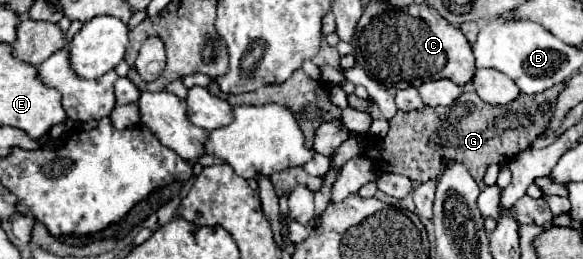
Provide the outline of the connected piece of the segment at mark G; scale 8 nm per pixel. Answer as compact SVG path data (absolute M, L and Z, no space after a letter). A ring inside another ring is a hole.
M561 82L541 94L519 94L505 106L491 106L487 102L481 102L475 92L463 92L451 106L425 106L423 110L409 112L399 110L391 118L391 130L381 144L359 144L357 138L349 138L335 150L333 162L337 168L341 168L355 156L367 156L371 162L375 162L373 166L377 172L393 172L403 174L413 182L427 182L441 176L441 162L443 158L449 158L465 164L469 174L481 182L489 164L513 160L521 150L529 148L533 140L545 132L553 118L557 96L563 88L565 84Z

